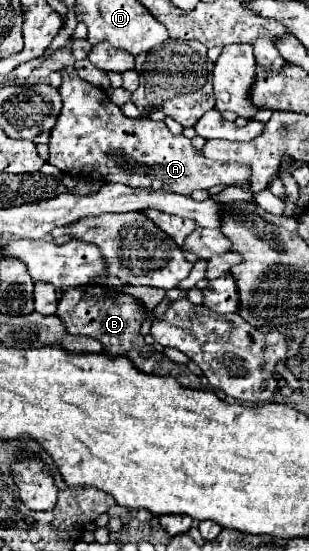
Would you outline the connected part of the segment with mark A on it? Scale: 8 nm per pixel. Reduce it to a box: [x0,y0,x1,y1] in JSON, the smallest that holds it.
[48,77,250,195]

